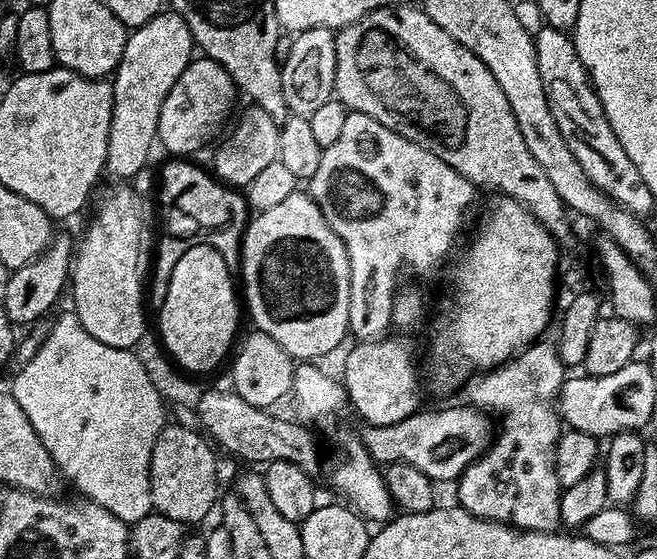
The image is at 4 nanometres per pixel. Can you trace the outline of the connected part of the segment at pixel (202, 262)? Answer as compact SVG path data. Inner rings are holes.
M208 242L194 244L178 258L164 304L158 309L160 336L168 347L167 355L181 369L189 368L192 372L208 372L218 367L236 336L238 288L232 285L225 253L212 247L216 246Z

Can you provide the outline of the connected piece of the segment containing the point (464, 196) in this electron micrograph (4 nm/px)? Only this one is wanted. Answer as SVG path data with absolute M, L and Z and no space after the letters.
M361 112L348 113L342 129L342 135L339 136L338 142L334 142L334 146L324 150L322 163L318 165L314 178L307 181L306 191L314 203L322 210L330 230L334 230L334 234L338 234L338 238L342 238L342 242L346 246L346 254L350 258L350 322L348 323L348 331L353 337L356 335L355 339L360 342L371 342L383 337L387 333L384 331L389 331L392 323L392 299L396 291L398 291L396 275L404 267L413 268L418 275L424 276L427 272L434 271L448 255L450 255L449 257L453 255L452 247L455 246L456 239L460 236L460 227L464 224L464 215L467 214L468 207L472 204L472 199L478 195L474 185L466 178L462 178L462 174L455 172L449 164L442 162L442 158L438 158L438 154L430 154L430 150L418 146L413 140L402 138L402 134L382 126L382 122L378 122Z

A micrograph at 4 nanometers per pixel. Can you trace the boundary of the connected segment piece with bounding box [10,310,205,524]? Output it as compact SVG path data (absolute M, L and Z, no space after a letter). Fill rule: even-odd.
M75 311L60 315L47 331L39 350L24 365L10 385L15 401L30 418L35 433L51 454L61 475L81 491L83 497L110 510L120 521L133 524L153 511L151 464L154 442L166 426L162 398L194 408L205 387L186 380L165 355L146 356L141 361L133 349L106 346L87 334Z

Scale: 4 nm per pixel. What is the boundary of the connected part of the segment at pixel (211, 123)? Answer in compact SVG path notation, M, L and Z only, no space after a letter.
M207 58L193 59L186 70L182 70L178 82L170 86L166 102L162 102L162 114L158 114L156 131L159 143L164 143L165 150L172 152L168 154L180 158L187 157L187 152L198 151L223 126L235 96L238 96L238 89L221 64Z

